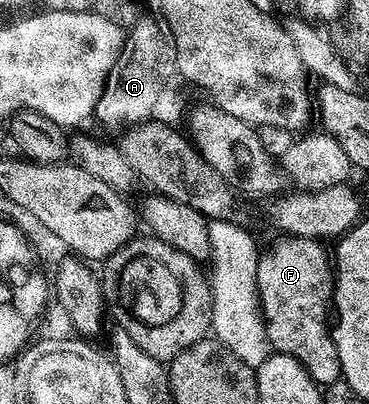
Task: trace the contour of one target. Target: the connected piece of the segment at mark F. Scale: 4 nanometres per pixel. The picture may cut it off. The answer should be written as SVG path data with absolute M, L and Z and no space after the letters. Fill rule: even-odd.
M290 236L282 240L275 252L266 253L257 264L259 309L267 324L272 351L293 356L319 387L326 388L341 378L341 360L329 329L333 262L322 241Z

